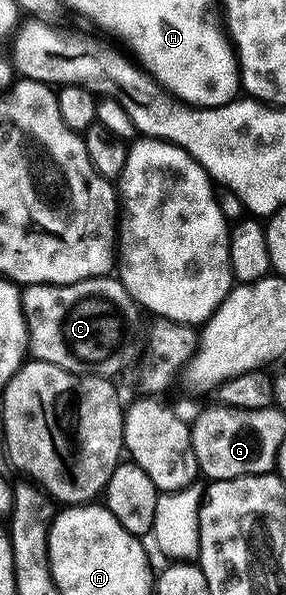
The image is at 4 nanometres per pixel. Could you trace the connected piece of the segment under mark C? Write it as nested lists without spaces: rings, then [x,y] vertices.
[[[114,275],[72,284],[28,284],[22,293],[27,342],[34,359],[53,362],[53,366],[78,376],[115,378],[144,351],[145,332],[139,329],[141,309]]]

